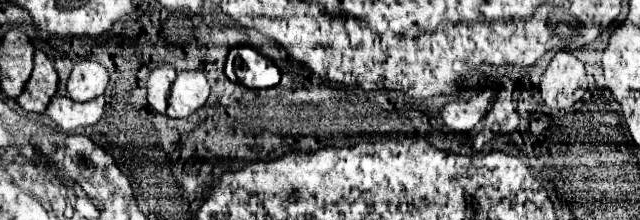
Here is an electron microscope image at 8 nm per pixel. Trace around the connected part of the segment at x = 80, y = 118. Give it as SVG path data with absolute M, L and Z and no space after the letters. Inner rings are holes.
M54 96L46 114L64 130L70 132L80 126L94 126L104 114L104 96L90 102L74 102L68 96Z

